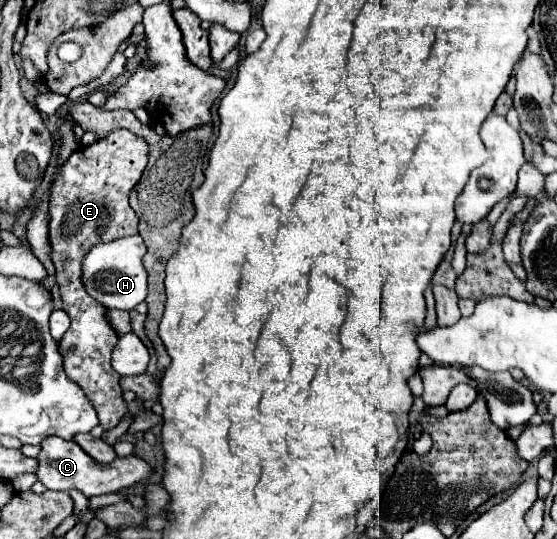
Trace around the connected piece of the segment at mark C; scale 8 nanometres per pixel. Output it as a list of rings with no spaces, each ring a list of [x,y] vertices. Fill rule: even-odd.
[[[47,437],[41,443],[39,453],[39,469],[37,477],[39,481],[53,491],[67,491],[67,489],[79,489],[85,497],[93,495],[107,495],[107,493],[121,493],[129,487],[143,485],[153,475],[153,469],[147,461],[131,455],[131,457],[117,457],[117,461],[109,465],[99,465],[89,455],[83,453],[83,449],[75,441],[65,441],[61,437]]]

